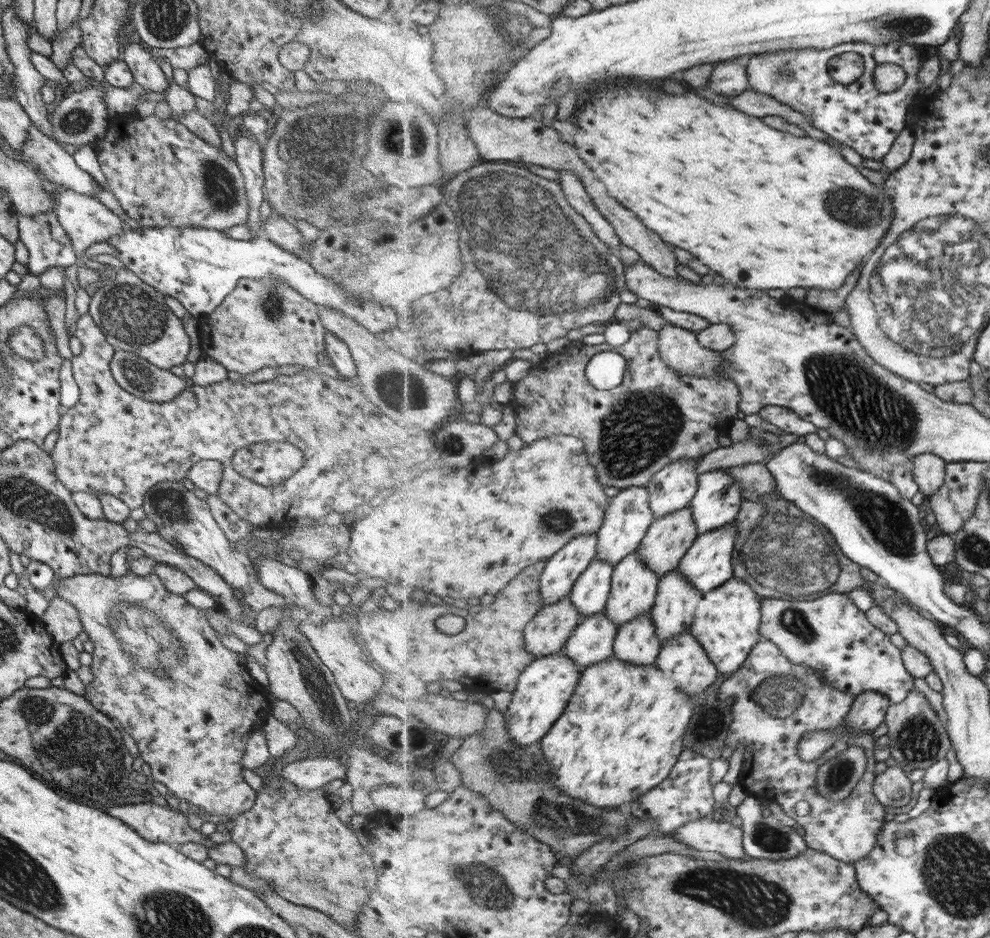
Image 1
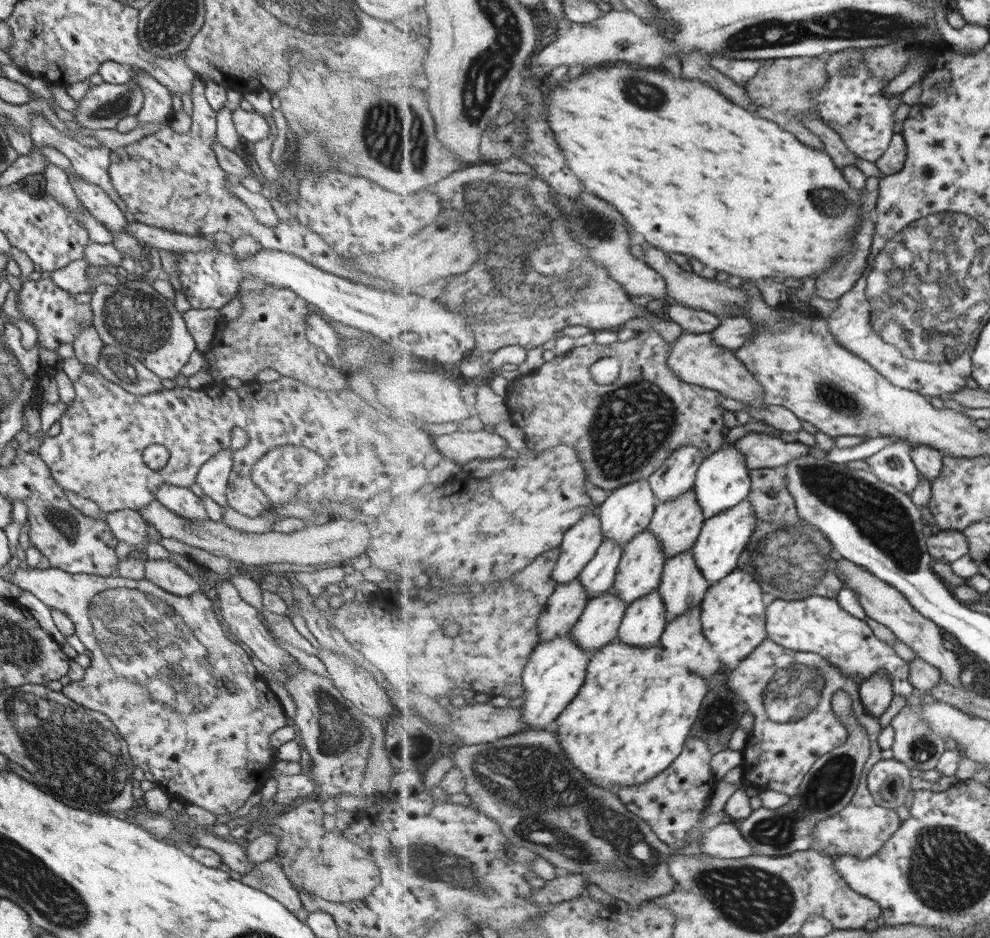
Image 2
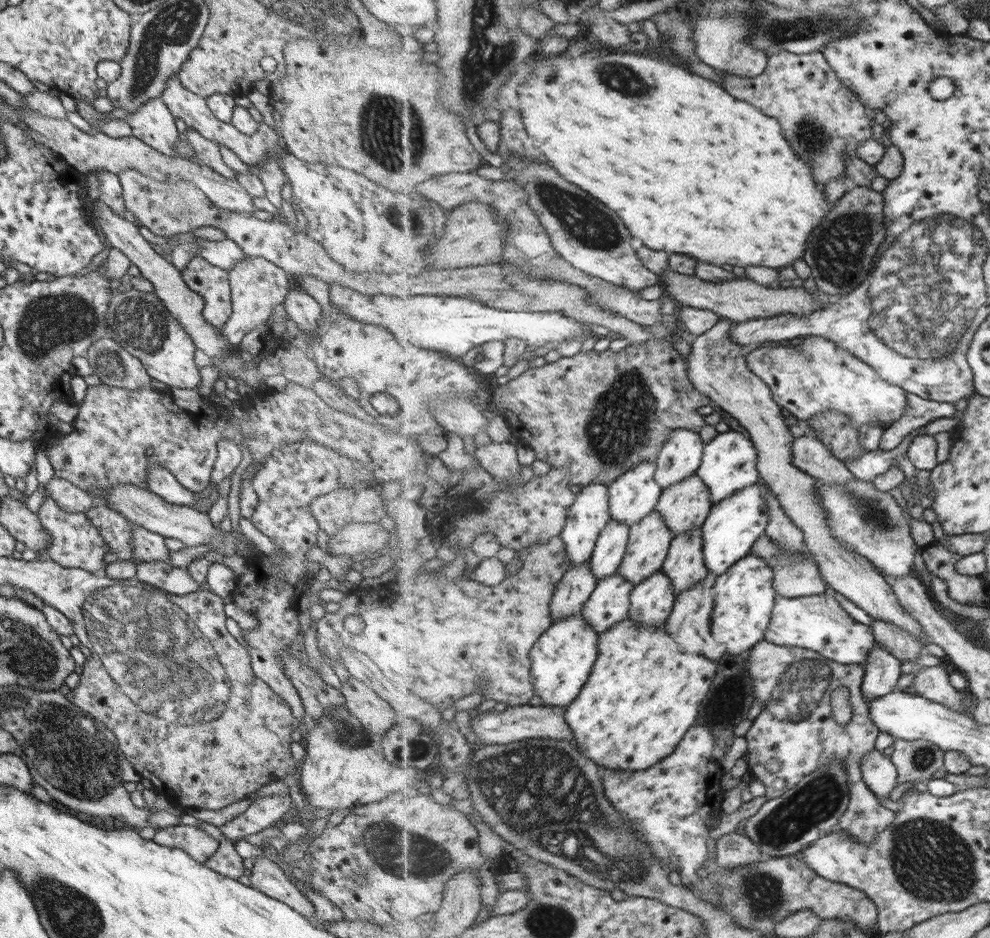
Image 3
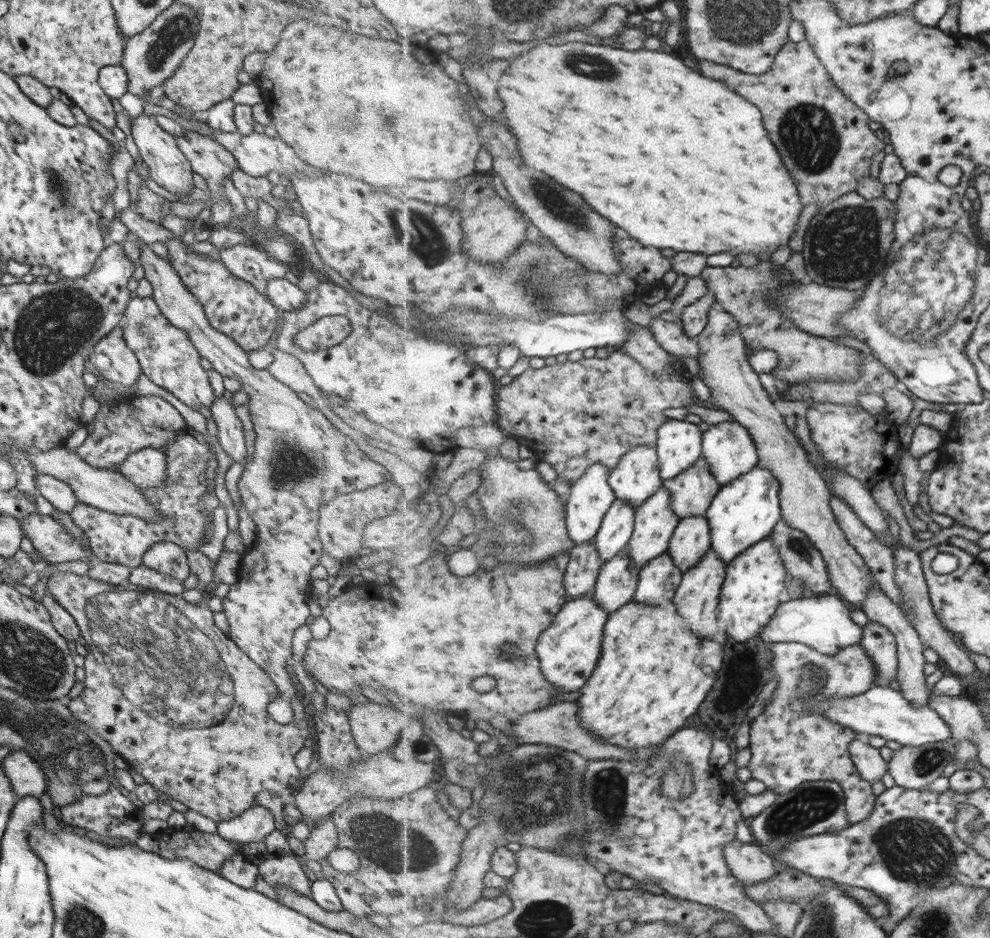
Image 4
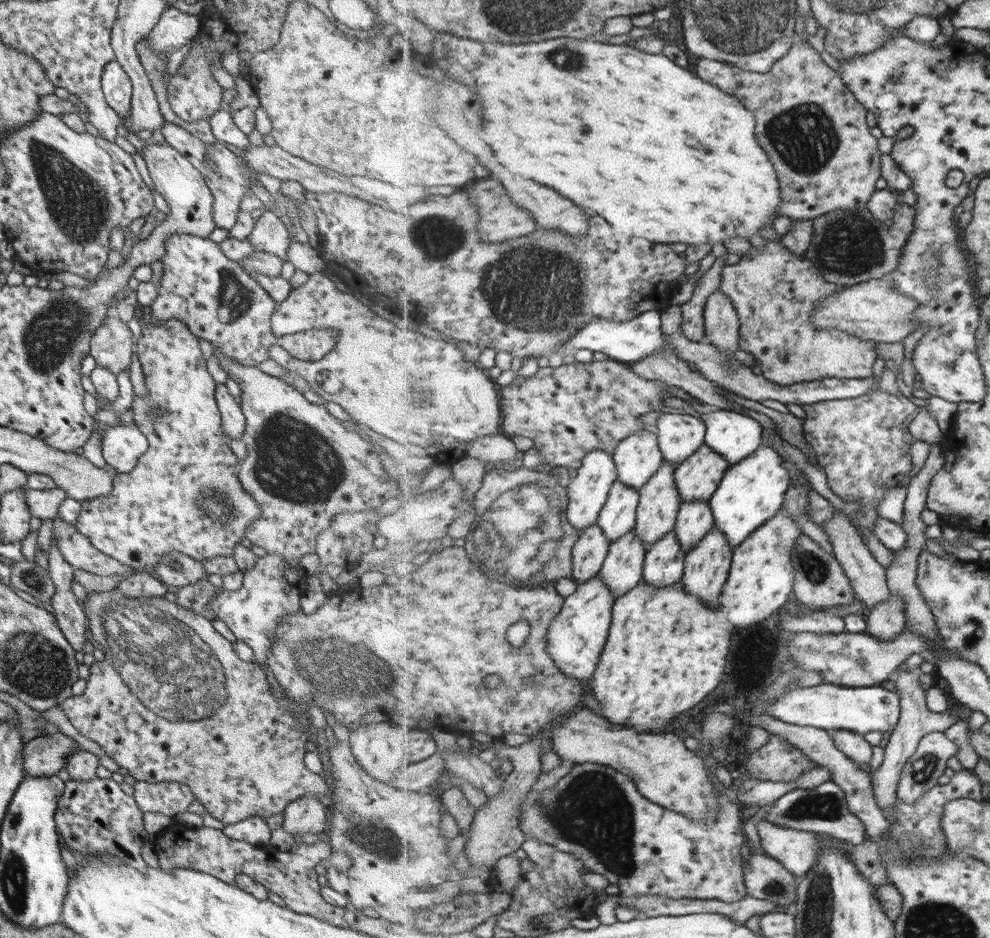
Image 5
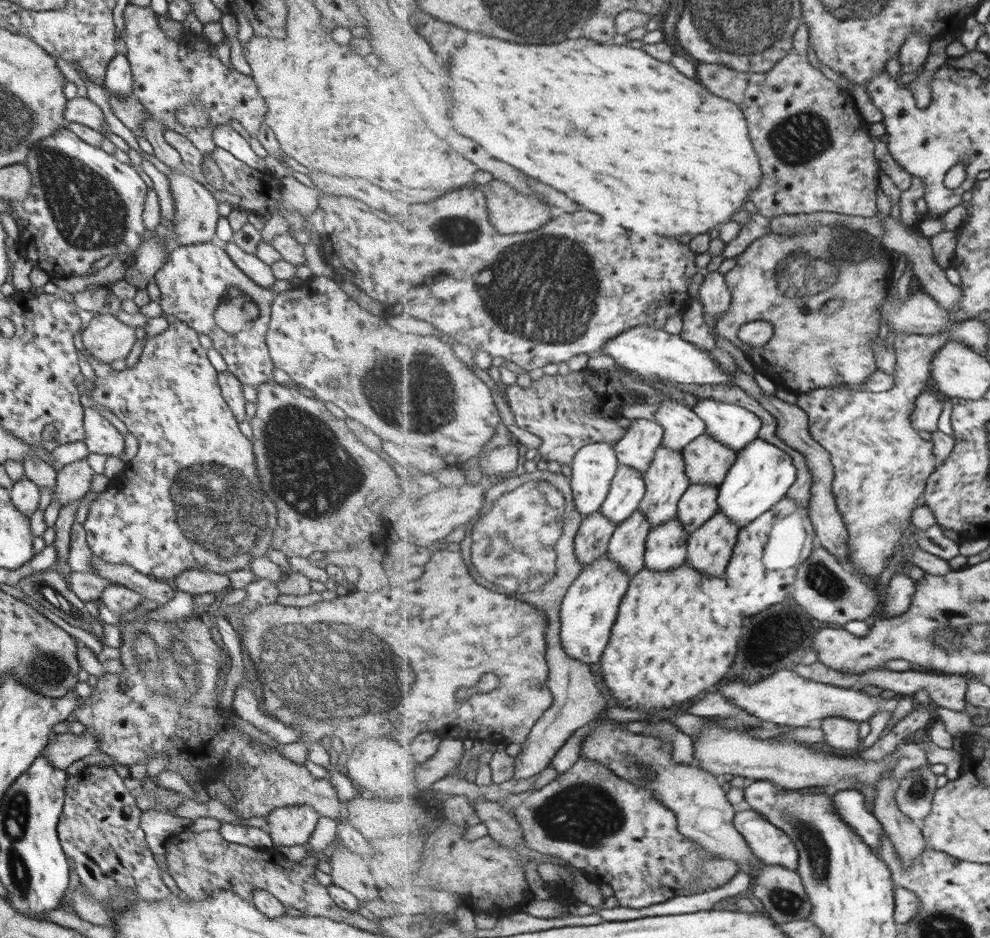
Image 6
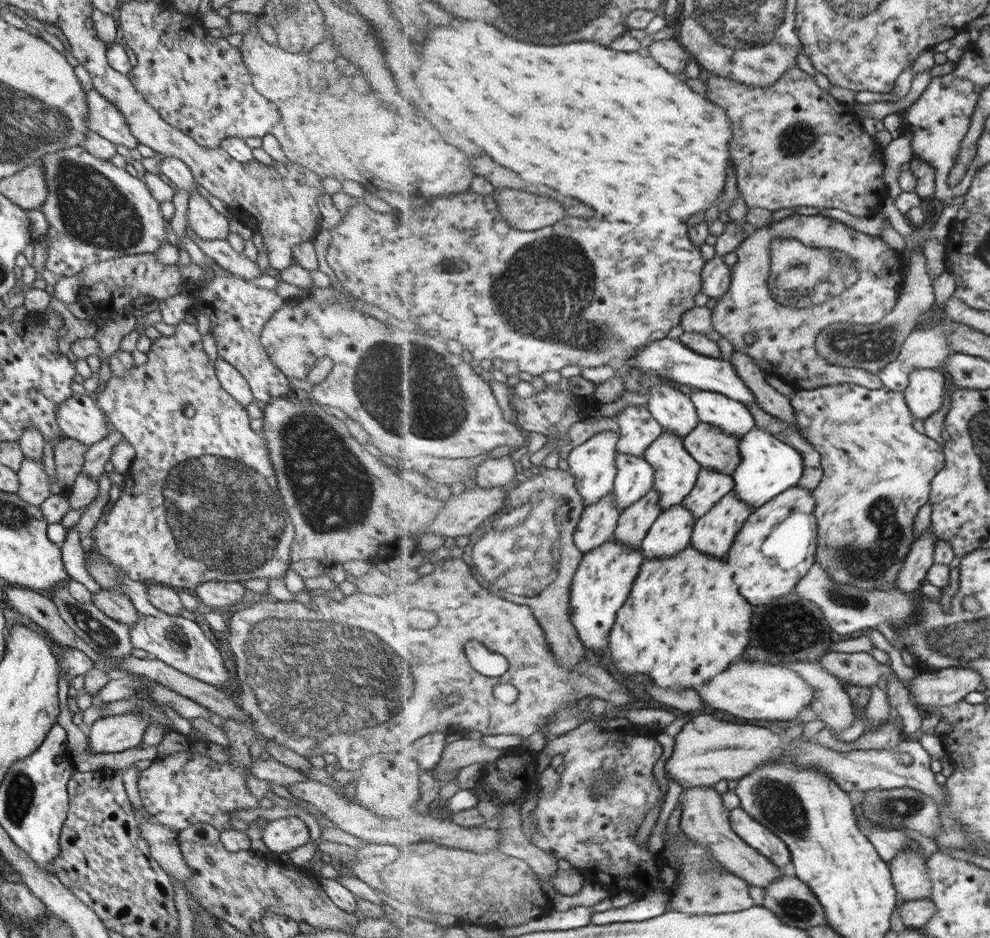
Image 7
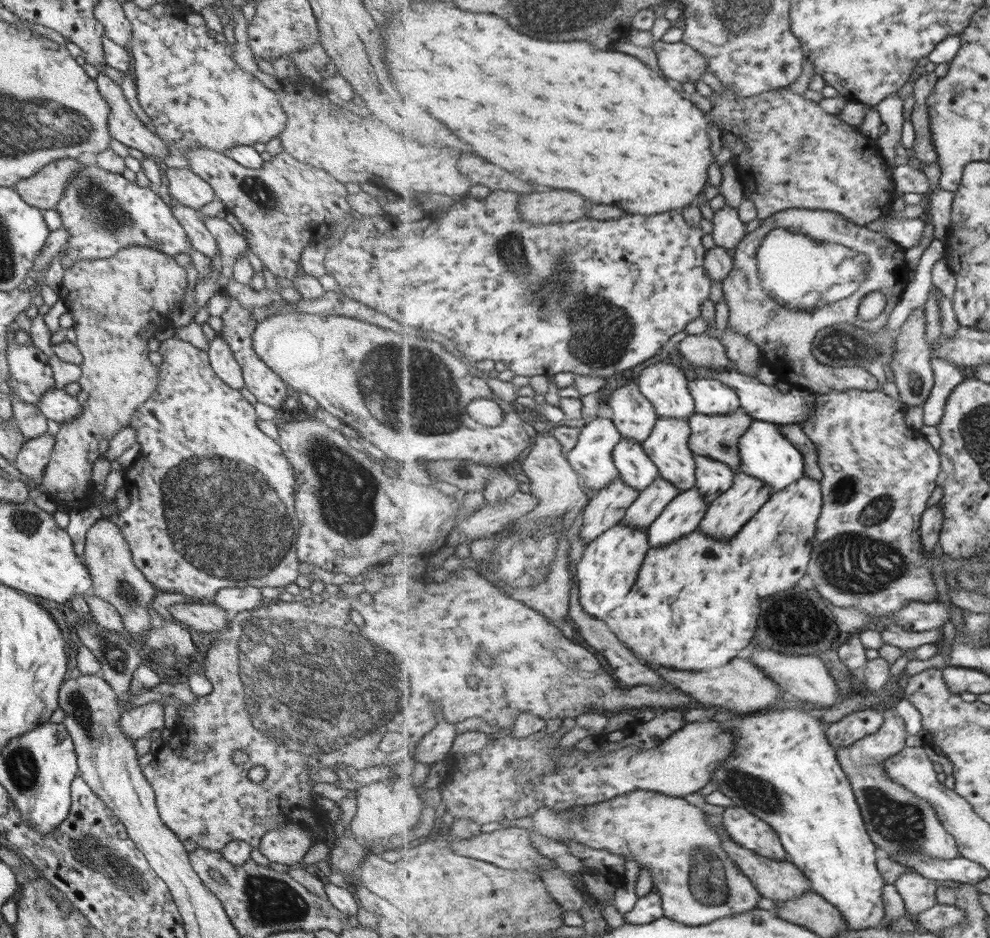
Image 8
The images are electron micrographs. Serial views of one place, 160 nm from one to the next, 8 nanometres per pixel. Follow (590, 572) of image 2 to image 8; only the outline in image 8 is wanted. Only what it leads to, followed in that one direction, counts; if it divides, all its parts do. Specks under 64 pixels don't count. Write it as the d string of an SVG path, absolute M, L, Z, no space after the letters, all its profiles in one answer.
M622 437L614 450L613 460L624 481L639 492L652 485L660 475L658 466L647 454L644 445L633 439Z

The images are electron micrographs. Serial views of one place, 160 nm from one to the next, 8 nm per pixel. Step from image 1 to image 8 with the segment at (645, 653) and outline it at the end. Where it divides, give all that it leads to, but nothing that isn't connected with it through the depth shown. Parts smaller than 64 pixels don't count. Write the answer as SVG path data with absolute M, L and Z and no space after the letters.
M695 486L680 492L648 528L651 547L668 545L700 528L710 504Z

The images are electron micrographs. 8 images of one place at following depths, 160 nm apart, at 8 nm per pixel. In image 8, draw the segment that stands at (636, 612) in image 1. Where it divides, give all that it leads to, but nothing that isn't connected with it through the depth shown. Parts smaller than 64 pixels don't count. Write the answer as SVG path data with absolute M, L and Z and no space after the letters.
M658 417L656 428L649 438L643 443L647 454L656 463L660 475L669 479L681 492L696 486L697 463L695 454L689 444L692 436L692 426L689 419Z

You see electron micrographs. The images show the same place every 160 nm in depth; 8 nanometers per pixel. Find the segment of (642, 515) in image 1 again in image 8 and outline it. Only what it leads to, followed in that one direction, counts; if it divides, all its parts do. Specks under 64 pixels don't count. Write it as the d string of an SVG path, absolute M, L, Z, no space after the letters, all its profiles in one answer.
M631 381L615 389L607 398L607 404L613 410L612 419L623 437L644 443L656 428L658 414L652 402L641 392L638 381Z

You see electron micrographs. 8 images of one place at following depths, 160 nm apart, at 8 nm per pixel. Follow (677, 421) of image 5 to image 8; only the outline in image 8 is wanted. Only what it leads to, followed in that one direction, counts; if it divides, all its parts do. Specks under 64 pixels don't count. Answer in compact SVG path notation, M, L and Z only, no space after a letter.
M659 361L645 367L637 381L659 417L690 419L696 414L691 382L683 368Z

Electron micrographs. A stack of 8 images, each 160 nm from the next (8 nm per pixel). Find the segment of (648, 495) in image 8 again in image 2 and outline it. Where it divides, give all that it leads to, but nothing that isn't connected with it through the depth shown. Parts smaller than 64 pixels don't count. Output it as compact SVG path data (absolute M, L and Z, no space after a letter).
M613 588L589 601L580 622L572 629L575 644L591 654L619 638L621 624L629 607L616 591Z

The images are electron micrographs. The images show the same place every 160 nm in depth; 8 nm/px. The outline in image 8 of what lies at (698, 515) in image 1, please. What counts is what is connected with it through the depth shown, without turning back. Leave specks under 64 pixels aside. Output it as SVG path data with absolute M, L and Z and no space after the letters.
M695 378L691 382L691 391L698 414L733 414L741 408L741 398L737 391L720 380Z

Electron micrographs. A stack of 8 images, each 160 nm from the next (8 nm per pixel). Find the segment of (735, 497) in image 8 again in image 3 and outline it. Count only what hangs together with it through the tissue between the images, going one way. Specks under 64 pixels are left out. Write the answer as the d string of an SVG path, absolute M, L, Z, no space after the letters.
M710 570L708 576L703 581L698 582L698 585L692 586L680 595L676 595L676 606L666 623L666 626L669 626L669 630L671 630L671 634L673 634L673 638L677 638L677 642L681 642L681 646L685 646L685 650L695 652L695 654L705 654L707 658L713 658L713 660L719 660L721 658L719 652L723 650L723 646L717 644L711 636L711 612L716 606L713 590L718 577L716 572Z

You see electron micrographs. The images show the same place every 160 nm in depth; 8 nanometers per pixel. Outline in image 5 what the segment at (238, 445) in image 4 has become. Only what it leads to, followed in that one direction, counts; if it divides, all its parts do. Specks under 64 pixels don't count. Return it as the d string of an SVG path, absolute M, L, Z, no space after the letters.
M216 384L214 400L221 415L220 425L226 438L239 439L244 431L244 416L235 397L231 396L223 384Z

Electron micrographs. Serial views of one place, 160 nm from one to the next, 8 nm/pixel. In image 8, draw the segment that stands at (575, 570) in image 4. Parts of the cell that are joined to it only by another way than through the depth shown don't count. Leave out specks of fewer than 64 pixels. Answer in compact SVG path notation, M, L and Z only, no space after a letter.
M621 475L596 491L584 508L583 522L579 525L581 538L589 544L619 525L639 497L640 492L629 486Z

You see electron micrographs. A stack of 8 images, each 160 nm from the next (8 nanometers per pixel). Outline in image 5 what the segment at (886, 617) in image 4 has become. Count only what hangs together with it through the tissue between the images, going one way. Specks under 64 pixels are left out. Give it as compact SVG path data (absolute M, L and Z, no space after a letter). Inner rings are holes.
M839 512L831 520L823 523L822 527L829 535L834 554L842 564L848 579L853 585L857 600L860 600L871 611L876 609L879 604L885 603L885 600L889 600L892 590L888 583L888 574L886 573L888 570L873 558L873 554L869 552L867 544L863 542L859 529L849 521L849 518L845 517L845 514L842 512ZM897 669L894 675L894 681L897 686L897 691L901 695L901 712L900 721L897 723L895 732L890 734L888 745L884 748L884 759L880 767L872 774L872 785L874 786L874 793L878 805L886 814L894 812L894 806L898 802L898 786L902 775L902 770L906 767L908 760L917 753L921 740L927 734L940 731L945 733L947 728L951 728L953 723L959 719L968 721L969 715L973 712L969 708L967 714L959 713L958 715L951 715L948 713L933 712L926 701L926 690L921 687L919 683L918 671L901 671Z

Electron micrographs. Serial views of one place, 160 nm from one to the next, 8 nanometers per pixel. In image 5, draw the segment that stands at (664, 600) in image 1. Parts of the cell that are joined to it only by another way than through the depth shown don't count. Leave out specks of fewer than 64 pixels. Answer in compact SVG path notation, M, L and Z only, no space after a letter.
M710 501L683 502L675 530L686 554L715 528L716 516Z

